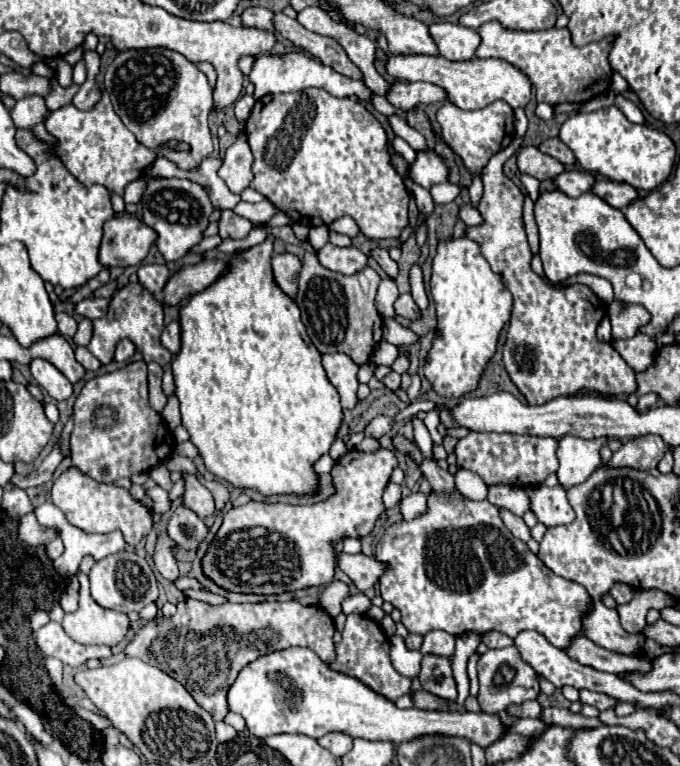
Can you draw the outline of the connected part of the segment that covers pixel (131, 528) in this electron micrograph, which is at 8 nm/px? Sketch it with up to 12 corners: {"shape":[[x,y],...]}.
{"shape":[[74,466],[50,496],[84,532],[122,530],[136,546],[152,512],[126,488]]}

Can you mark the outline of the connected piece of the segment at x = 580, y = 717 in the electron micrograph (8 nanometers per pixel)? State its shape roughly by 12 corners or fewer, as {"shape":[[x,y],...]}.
{"shape":[[544,708],[546,724],[564,728],[602,726],[600,720],[562,708]]}

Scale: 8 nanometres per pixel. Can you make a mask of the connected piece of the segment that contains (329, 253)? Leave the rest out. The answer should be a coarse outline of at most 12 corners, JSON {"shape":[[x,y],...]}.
{"shape":[[330,242],[316,250],[324,268],[356,274],[366,256],[354,246],[338,248]]}

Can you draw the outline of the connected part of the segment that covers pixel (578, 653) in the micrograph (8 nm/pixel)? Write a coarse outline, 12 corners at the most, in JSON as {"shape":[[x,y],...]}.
{"shape":[[586,636],[562,648],[590,668],[622,674],[648,672],[650,656],[624,656]]}

